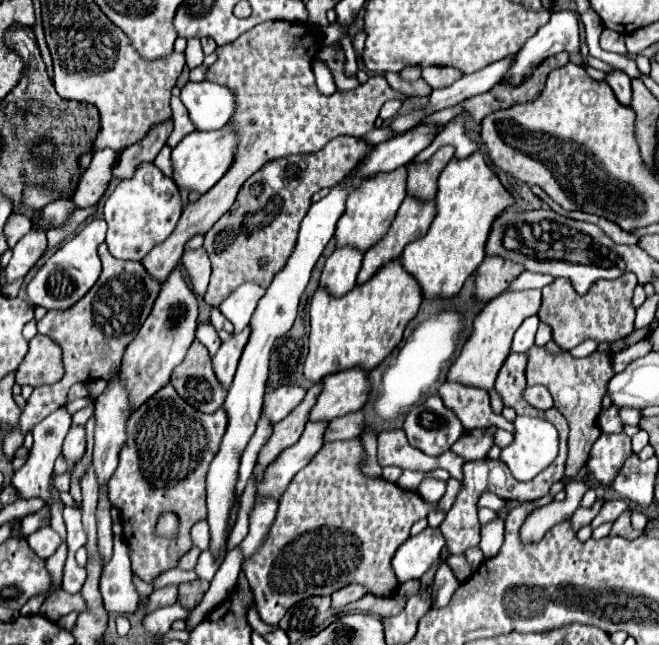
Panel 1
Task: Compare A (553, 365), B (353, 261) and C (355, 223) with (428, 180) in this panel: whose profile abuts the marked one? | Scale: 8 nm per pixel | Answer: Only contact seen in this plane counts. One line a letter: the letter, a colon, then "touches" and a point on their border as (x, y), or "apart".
A: apart
B: apart
C: touches (406, 180)

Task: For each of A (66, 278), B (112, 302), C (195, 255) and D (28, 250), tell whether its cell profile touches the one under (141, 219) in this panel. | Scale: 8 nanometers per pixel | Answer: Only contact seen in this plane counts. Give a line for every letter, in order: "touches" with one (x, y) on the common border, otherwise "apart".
A: touches (106, 228)
B: touches (116, 256)
C: apart
D: apart

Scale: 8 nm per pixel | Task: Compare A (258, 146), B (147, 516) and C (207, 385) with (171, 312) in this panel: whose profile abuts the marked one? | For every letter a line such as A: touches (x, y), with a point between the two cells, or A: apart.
A: touches (169, 275)
B: touches (151, 396)
C: touches (181, 361)

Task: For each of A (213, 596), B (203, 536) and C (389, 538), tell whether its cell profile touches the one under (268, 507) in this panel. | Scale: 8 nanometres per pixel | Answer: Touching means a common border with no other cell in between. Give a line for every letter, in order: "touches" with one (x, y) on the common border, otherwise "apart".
A: touches (241, 552)
B: apart
C: touches (267, 531)

